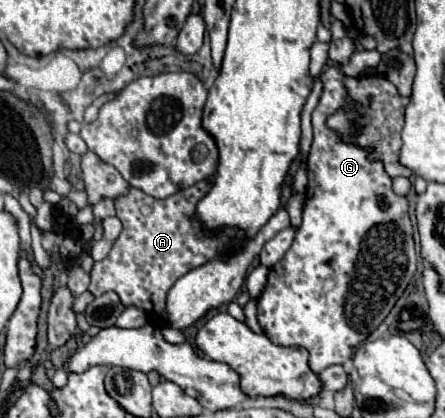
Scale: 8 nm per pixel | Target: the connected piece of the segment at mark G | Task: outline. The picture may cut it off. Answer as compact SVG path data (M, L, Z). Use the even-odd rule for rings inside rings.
M329 65L323 73L323 93L319 99L317 109L313 111L313 145L307 157L307 171L309 171L309 185L307 185L307 193L305 193L305 209L303 209L303 223L297 229L295 241L291 245L291 249L285 253L285 257L273 265L269 269L269 279L267 285L261 293L261 297L257 299L257 317L259 317L259 325L263 327L265 335L275 343L275 345L283 345L283 347L305 347L309 351L309 367L315 373L321 373L325 367L329 365L343 365L347 359L351 359L353 351L357 345L361 345L379 325L381 321L387 317L387 313L393 309L393 305L397 303L397 299L403 295L405 287L411 283L413 275L415 275L415 267L417 267L417 257L415 257L415 243L413 243L413 225L409 219L409 203L405 197L399 197L391 191L391 177L387 175L387 171L383 169L383 163L379 159L371 159L369 157L369 149L353 145L353 143L345 143L341 139L341 135L337 131L331 131L325 125L325 119L329 115L333 115L335 111L345 111L347 109L347 87L343 83L343 71L339 65Z

